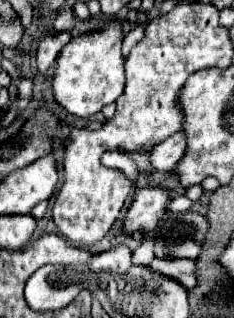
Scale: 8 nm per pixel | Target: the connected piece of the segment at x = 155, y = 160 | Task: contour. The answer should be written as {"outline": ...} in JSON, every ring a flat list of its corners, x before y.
{"outline":[[176,132,150,150,150,162,158,172,170,172,178,164,178,158,182,158,182,150,186,150,186,140]]}

